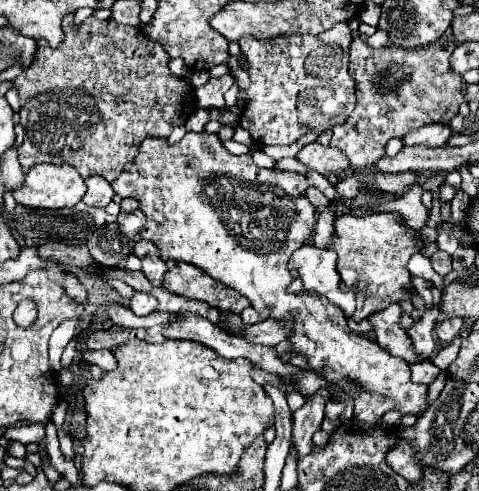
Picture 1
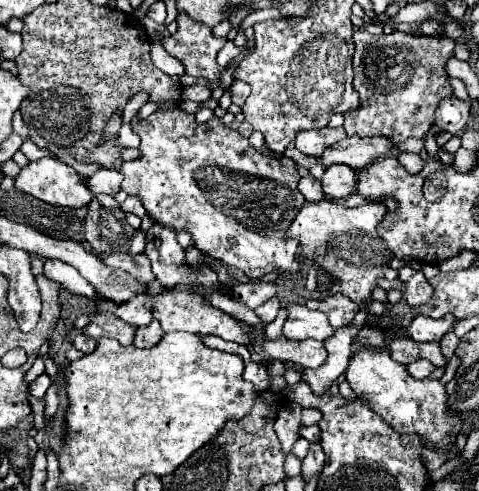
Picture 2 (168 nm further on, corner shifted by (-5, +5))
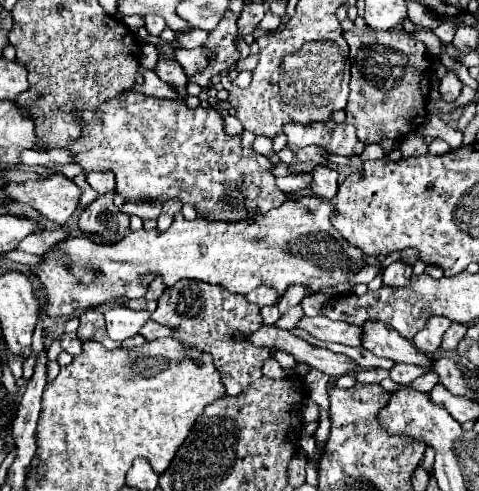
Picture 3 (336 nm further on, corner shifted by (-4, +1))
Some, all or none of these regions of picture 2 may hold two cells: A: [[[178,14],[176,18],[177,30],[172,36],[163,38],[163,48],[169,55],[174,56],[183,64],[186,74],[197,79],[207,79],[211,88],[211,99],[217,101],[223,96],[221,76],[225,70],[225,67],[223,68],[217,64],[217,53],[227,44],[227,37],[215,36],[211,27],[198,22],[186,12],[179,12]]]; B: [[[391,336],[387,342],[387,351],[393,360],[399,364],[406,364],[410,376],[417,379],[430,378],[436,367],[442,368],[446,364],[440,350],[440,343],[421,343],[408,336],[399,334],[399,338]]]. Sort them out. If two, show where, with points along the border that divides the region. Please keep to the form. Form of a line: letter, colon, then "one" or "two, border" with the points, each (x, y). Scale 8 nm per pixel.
A: one
B: two, border (407, 365), (422, 357), (428, 359), (436, 366)

